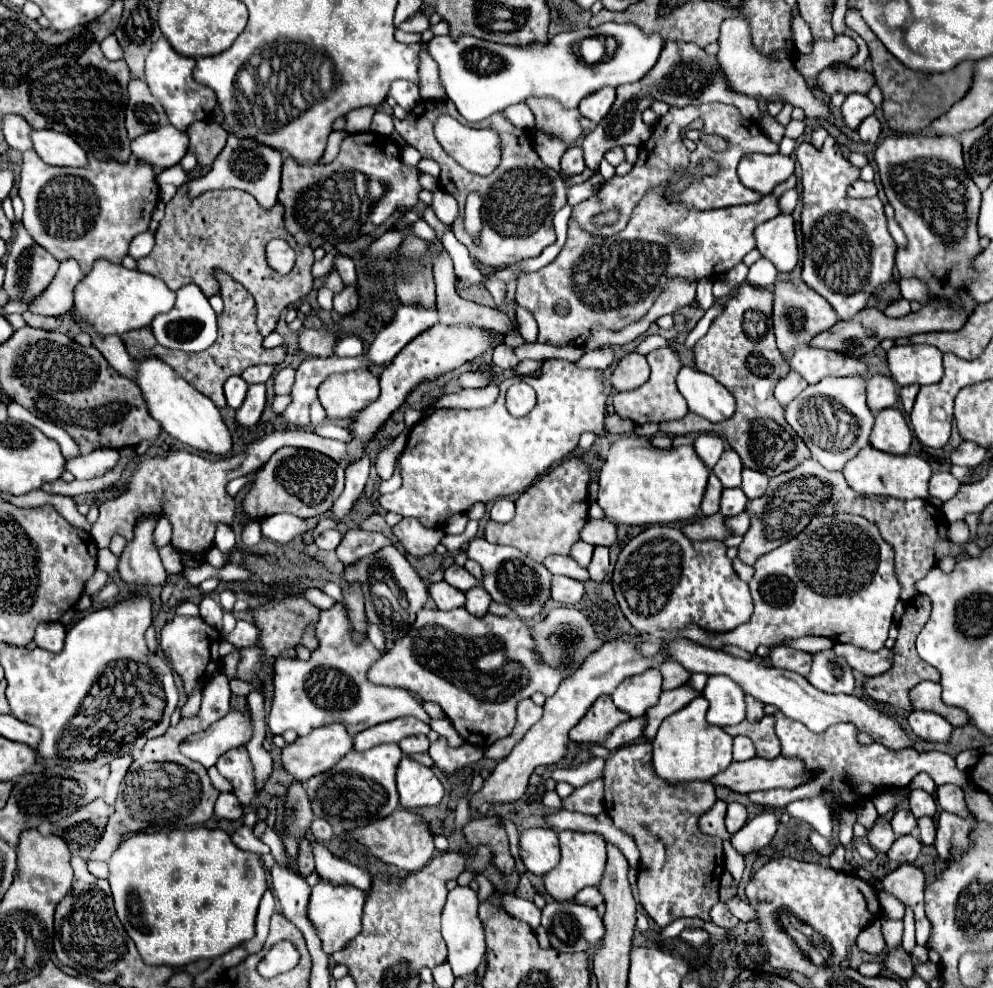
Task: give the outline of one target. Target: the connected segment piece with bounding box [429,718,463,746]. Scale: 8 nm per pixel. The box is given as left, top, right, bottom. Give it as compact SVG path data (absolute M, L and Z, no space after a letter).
M435 718L435 720L429 720L429 726L431 726L431 730L435 730L439 736L445 736L445 738L449 740L451 746L461 746L461 744L463 744L461 736L457 736L455 728L449 724L447 718Z

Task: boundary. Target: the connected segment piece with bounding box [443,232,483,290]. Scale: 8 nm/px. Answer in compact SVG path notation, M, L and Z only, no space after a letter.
M445 232L443 246L445 250L449 250L449 256L455 264L455 288L457 290L465 290L473 284L483 282L483 274L479 272L473 258L469 256L469 250L453 236L453 232Z

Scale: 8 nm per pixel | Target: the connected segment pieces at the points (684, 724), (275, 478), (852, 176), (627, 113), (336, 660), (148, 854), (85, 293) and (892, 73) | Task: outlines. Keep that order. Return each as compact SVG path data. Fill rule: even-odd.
M699 696L685 708L665 718L653 738L653 768L657 776L669 782L691 782L691 780L711 780L715 774L723 772L731 762L733 738L719 726L711 726L705 720L709 702Z
M281 448L255 472L255 480L241 500L241 510L249 518L267 518L279 512L301 518L321 516L343 492L343 482L345 470L329 456L303 448Z
M827 136L821 150L809 142L801 142L795 156L803 168L801 230L805 260L801 276L809 288L819 292L835 308L841 320L849 320L867 306L873 288L893 278L897 246L887 232L881 200L853 200L847 196L847 188L859 178L859 168L843 158L831 136Z
M669 40L657 60L657 64L639 80L633 84L623 84L617 88L617 100L611 106L609 114L597 124L595 130L591 130L581 148L583 148L583 158L585 166L591 170L599 170L599 162L603 160L603 154L615 146L641 146L643 142L649 140L651 128L641 120L643 110L651 108L653 102L667 102L669 106L701 106L705 102L723 102L723 104L733 104L741 110L745 118L757 120L759 118L759 108L757 100L745 94L735 92L725 76L723 70L717 62L717 56L709 56L701 46L691 44L691 42L673 42Z
M335 604L331 610L321 610L321 618L315 624L315 634L319 638L319 648L311 652L309 662L301 662L299 658L291 660L285 656L275 662L275 690L269 712L269 728L273 734L295 730L299 736L305 736L313 728L339 722L351 736L355 736L369 726L401 716L415 716L423 722L429 720L429 714L409 690L377 686L367 680L367 670L381 656L369 640L363 640L361 644L351 640L349 618L341 604Z
M193 828L193 830L171 830L171 832L137 832L132 836L129 836L127 840L123 840L119 844L119 848L113 852L113 856L109 858L109 884L111 884L111 892L113 892L113 902L115 902L115 910L117 910L117 916L123 924L123 928L127 930L127 934L133 938L133 942L137 944L137 950L143 958L145 964L151 964L151 966L185 966L189 962L195 962L199 958L217 958L217 956L223 956L225 952L233 950L235 946L251 940L255 936L255 916L257 916L257 906L259 906L259 900L263 896L263 892L267 890L267 874L265 874L265 868L263 868L263 862L261 862L261 856L253 854L253 852L245 852L245 850L239 850L233 842L231 842L231 836L225 832L225 830L209 830L209 828ZM135 894L139 898L139 904L141 904L141 912L139 916L139 922L133 924L133 916L129 914L129 896Z
M97 260L93 270L75 288L75 308L81 318L89 320L99 334L125 334L133 328L149 326L153 316L169 312L175 304L175 292L165 286L159 278L127 270L121 264L111 264L109 260Z
M859 10L847 12L847 26L855 30L869 46L869 56L873 60L873 76L877 80L879 90L883 92L883 114L887 124L901 132L901 134L913 134L927 128L933 120L937 120L941 114L945 114L955 102L959 102L971 88L975 68L973 62L961 62L957 68L945 72L945 74L921 74L905 68L893 54L883 46L883 42L873 34L873 30L865 24Z

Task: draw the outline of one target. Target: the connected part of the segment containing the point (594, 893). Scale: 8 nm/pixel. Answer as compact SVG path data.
M583 888L583 890L575 896L575 902L577 902L577 904L591 906L591 908L597 908L599 904L605 902L605 898L603 898L603 894L601 894L597 888Z

